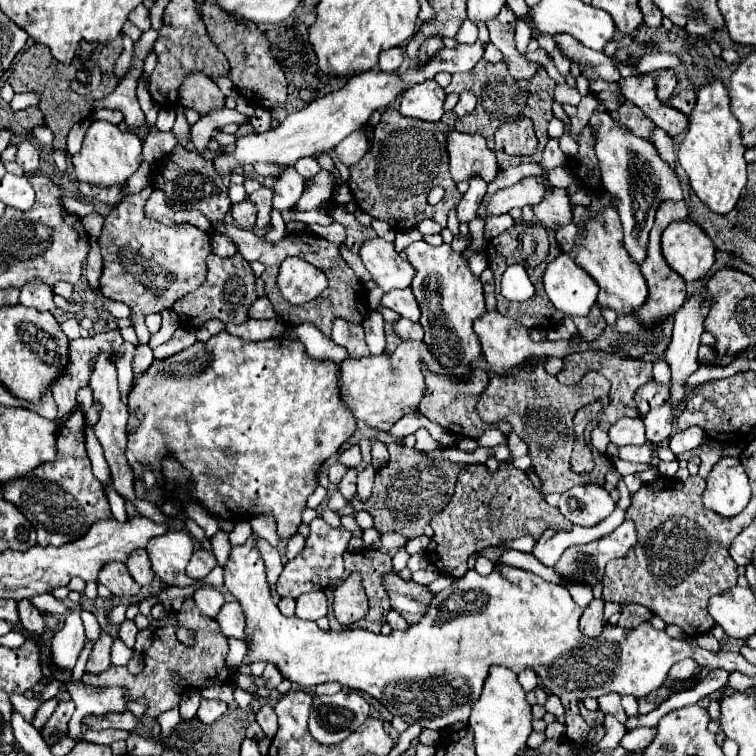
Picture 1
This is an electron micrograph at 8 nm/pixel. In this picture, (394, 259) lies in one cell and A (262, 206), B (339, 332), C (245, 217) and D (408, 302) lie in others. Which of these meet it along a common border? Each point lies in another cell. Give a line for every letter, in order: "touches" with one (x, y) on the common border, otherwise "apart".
A: apart
B: apart
C: apart
D: touches (397, 288)

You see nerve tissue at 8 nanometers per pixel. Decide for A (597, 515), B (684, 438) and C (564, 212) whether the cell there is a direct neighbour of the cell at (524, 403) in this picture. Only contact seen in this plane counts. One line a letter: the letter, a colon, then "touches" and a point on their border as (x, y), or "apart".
A: touches (584, 483)
B: apart
C: apart

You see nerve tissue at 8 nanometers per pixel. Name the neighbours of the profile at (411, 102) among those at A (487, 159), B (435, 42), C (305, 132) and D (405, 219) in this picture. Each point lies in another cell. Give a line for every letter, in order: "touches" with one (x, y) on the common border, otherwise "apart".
A: apart
B: apart
C: touches (414, 86)
D: touches (414, 117)

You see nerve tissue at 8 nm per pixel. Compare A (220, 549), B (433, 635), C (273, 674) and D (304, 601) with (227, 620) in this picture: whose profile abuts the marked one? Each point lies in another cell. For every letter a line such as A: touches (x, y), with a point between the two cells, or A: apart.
A: apart
B: touches (243, 618)
C: apart
D: apart

